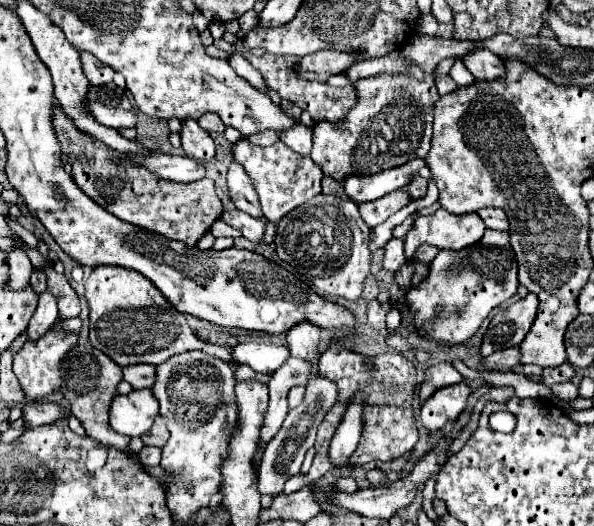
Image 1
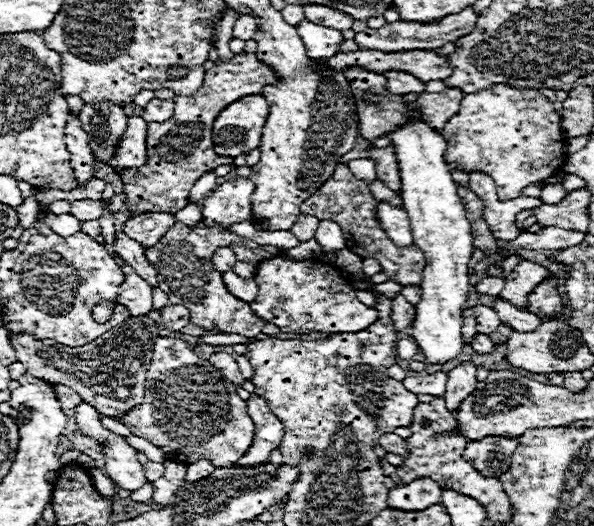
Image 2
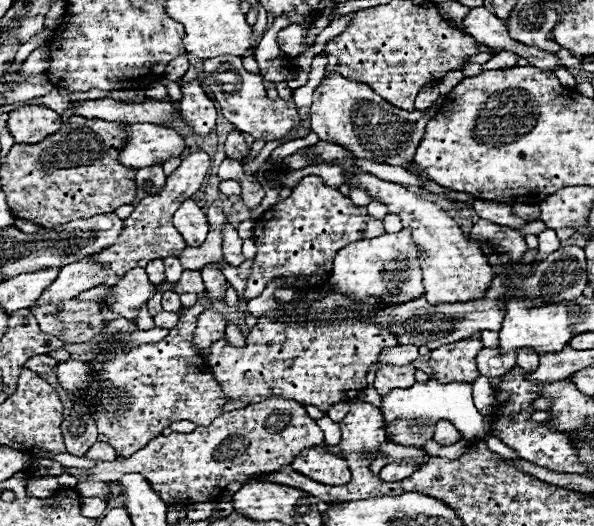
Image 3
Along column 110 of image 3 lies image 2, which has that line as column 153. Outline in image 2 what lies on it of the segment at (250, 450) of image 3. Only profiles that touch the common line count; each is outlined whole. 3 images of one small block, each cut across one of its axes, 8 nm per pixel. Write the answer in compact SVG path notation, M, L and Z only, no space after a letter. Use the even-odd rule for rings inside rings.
M146 462L144 464L144 470L146 470L146 478L150 480L150 482L154 482L154 480L158 480L158 478L162 478L162 474L164 474L164 464L160 464L160 462Z

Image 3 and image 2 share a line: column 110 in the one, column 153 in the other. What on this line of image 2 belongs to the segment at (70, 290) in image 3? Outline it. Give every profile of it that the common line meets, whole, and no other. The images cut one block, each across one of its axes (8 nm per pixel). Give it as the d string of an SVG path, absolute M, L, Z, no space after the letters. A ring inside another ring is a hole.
M120 232L120 234L116 234L114 248L116 248L116 252L126 260L126 264L130 264L130 266L136 270L136 274L138 274L140 278L144 278L150 286L156 286L156 284L158 284L158 282L156 282L156 270L148 264L148 260L144 258L142 246L140 246L136 240L132 240L132 238L128 238L124 232Z

